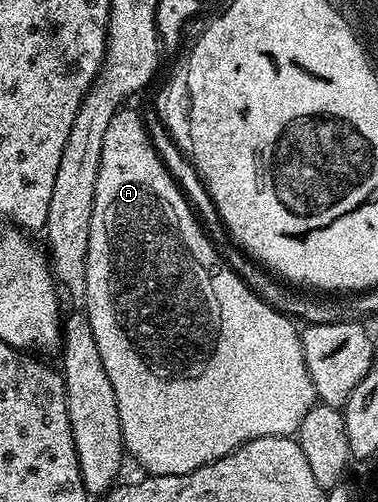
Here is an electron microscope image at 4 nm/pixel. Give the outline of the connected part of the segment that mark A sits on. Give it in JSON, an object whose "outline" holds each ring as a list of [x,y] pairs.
{"outline":[[[129,107],[121,108],[110,119],[110,127],[106,127],[106,139],[102,139],[102,163],[98,167],[98,183],[94,187],[94,207],[90,223],[90,247],[86,255],[86,279],[84,280],[83,296],[88,297],[86,316],[94,343],[98,343],[98,355],[102,355],[102,367],[106,367],[106,375],[110,375],[110,387],[114,387],[114,399],[118,399],[118,419],[120,430],[124,436],[124,447],[140,460],[145,474],[153,477],[162,475],[186,475],[193,473],[211,461],[217,461],[230,451],[234,451],[242,443],[250,439],[258,439],[266,435],[295,434],[300,428],[306,411],[317,404],[318,398],[314,391],[314,383],[307,373],[304,362],[302,343],[299,341],[301,330],[296,329],[297,322],[281,313],[275,304],[267,305],[226,262],[220,258],[212,241],[200,230],[192,209],[186,198],[180,194],[174,178],[168,174],[164,161],[158,150],[152,146],[152,137],[144,126],[144,121]]]}

